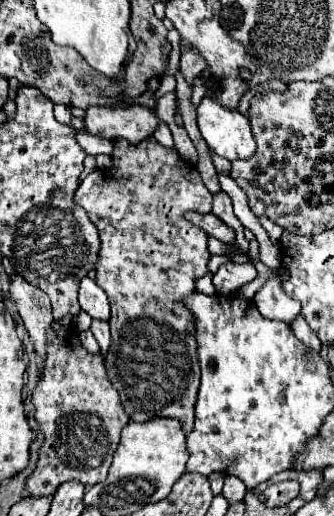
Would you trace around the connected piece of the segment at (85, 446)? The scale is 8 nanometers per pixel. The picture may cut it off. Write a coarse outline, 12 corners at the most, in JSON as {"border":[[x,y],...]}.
{"border":[[52,324],[30,498],[108,476],[130,422],[104,358]]}

